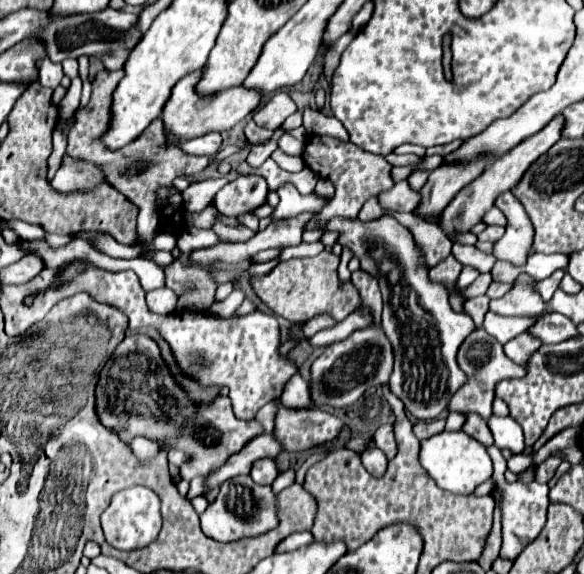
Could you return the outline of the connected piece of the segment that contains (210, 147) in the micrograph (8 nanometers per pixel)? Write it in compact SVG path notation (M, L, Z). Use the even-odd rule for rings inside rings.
M207 133L203 137L197 137L197 139L191 139L187 143L181 143L181 149L185 153L189 153L189 155L197 155L197 157L207 155L207 157L213 157L219 151L221 143L223 143L223 139L221 139L219 133Z

